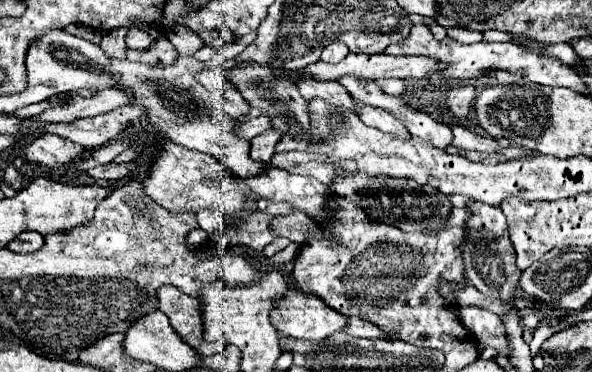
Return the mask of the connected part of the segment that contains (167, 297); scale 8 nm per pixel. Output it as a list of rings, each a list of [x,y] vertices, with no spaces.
[[[165,284],[157,290],[157,302],[159,302],[159,310],[167,314],[169,322],[177,330],[177,334],[189,346],[193,346],[199,352],[199,356],[213,356],[223,350],[223,344],[205,342],[205,338],[203,338],[201,300],[187,296],[185,292],[177,290],[171,284]]]

